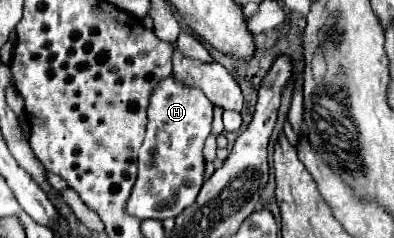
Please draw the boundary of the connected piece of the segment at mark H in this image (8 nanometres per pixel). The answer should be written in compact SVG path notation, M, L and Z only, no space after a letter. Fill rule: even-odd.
M172 75L152 89L146 137L138 151L138 179L126 205L130 215L138 219L164 221L168 217L178 217L196 201L204 183L202 149L212 131L212 113L214 105L204 91L184 85Z

